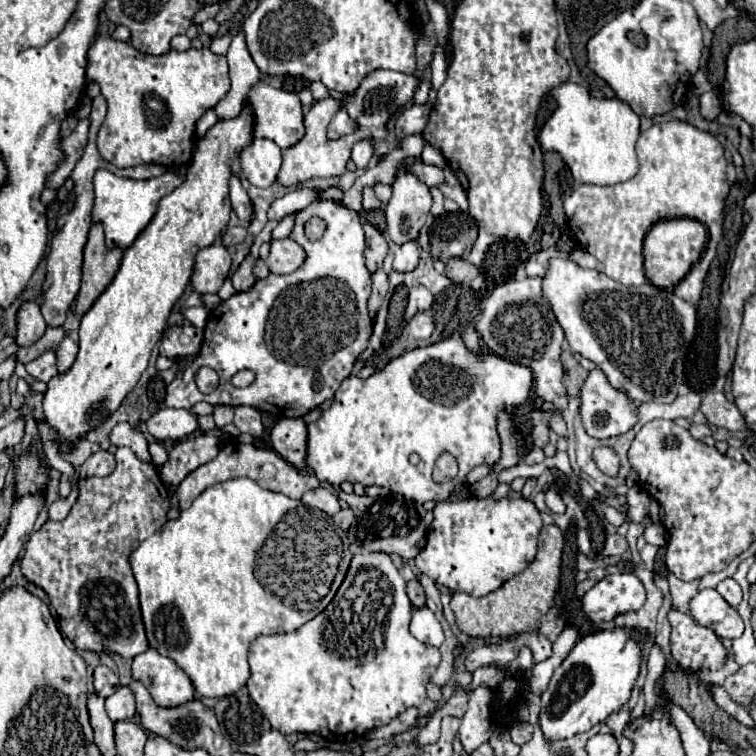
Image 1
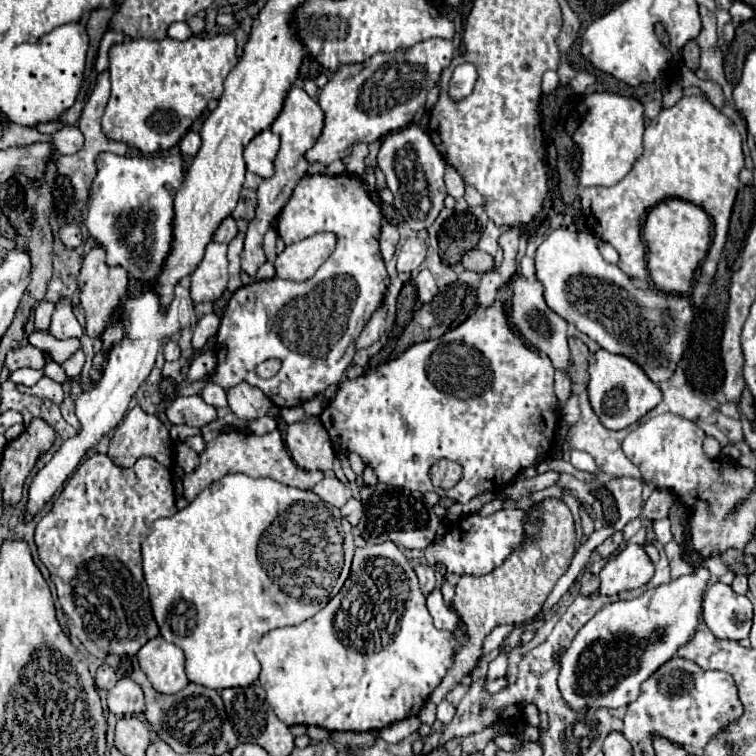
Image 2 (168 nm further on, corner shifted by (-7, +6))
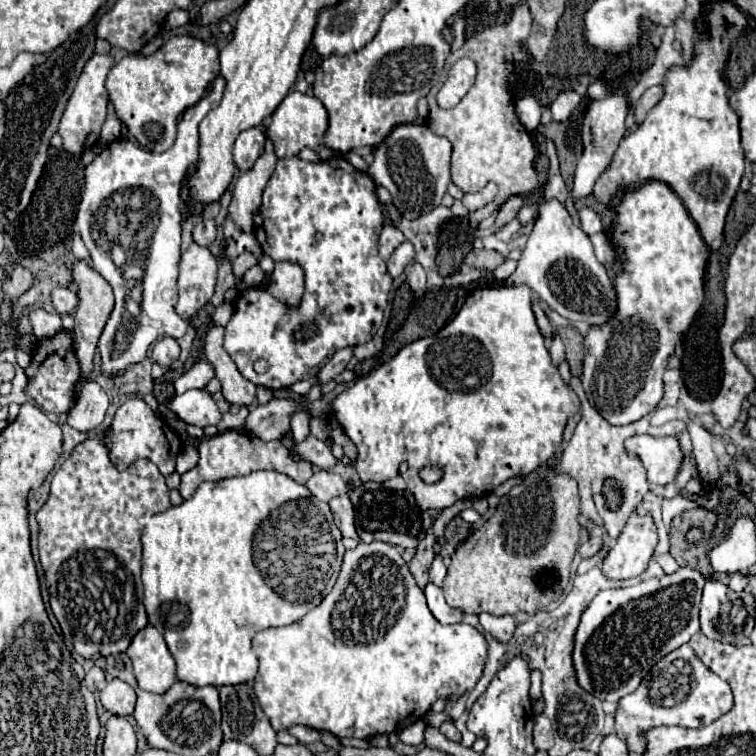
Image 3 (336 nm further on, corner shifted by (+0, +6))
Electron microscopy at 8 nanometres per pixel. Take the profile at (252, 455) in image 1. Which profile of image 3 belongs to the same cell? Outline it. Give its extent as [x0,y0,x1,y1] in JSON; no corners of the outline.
[179,430,313,498]

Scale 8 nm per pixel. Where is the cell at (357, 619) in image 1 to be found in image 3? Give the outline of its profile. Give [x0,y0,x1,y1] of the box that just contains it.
[253,542,487,738]

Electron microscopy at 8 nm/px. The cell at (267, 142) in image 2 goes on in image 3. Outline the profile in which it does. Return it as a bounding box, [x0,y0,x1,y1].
[235,128,265,172]

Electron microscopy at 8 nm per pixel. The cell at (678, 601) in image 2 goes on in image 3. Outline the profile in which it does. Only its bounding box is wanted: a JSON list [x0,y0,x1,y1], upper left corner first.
[573,568,705,702]

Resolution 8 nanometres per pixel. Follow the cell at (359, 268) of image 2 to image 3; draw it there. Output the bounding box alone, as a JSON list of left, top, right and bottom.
[225,156,391,390]

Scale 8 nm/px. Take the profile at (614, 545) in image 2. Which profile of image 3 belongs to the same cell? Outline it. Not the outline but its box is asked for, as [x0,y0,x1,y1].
[577,536,601,558]

